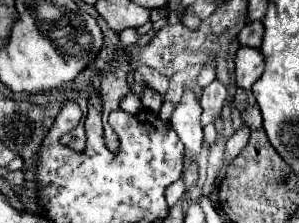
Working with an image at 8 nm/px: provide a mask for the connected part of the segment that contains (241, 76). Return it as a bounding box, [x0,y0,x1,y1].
[235,47,265,89]

